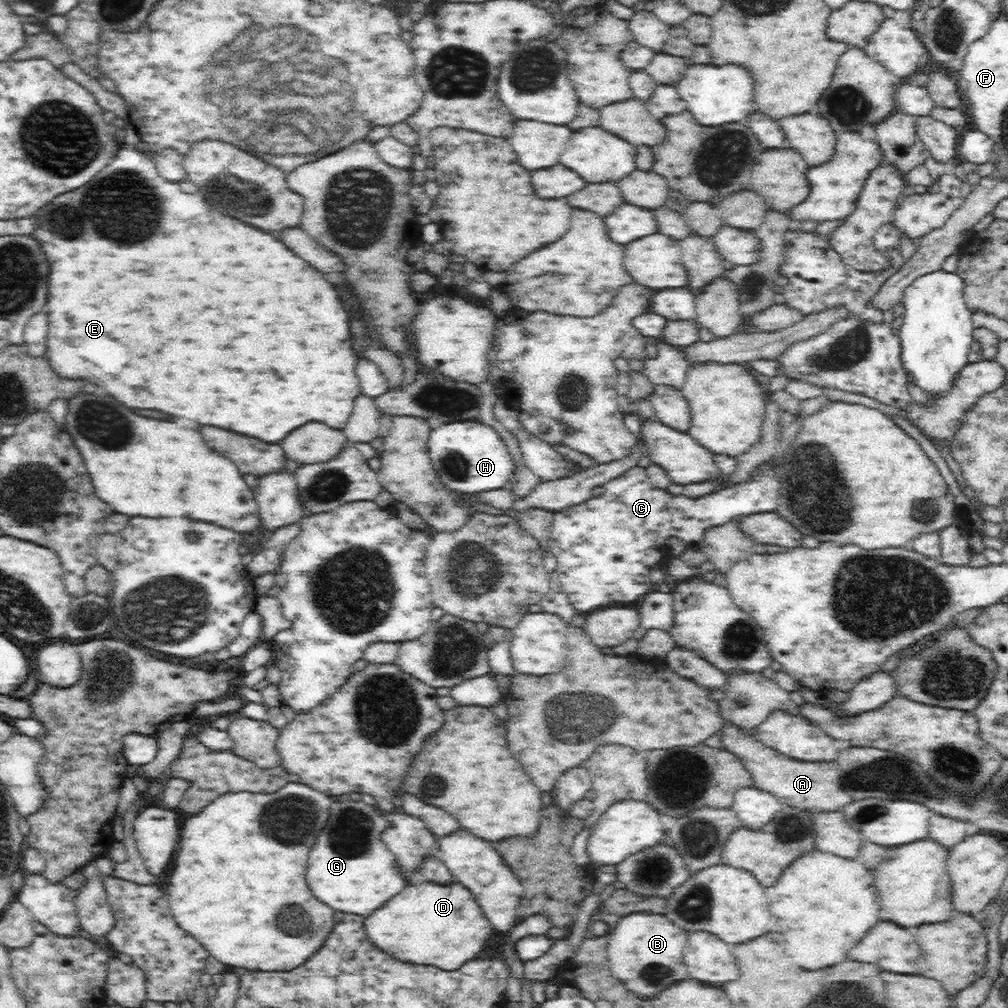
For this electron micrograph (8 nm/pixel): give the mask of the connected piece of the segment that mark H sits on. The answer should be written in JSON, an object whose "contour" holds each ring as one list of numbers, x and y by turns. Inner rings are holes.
{"contour":[[477,419,436,424,430,431,426,446,437,482,450,492,474,495,502,488,514,474,514,462,504,441,492,427]]}

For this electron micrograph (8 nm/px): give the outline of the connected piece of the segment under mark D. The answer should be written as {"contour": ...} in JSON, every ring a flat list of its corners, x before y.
{"contour":[[428,881,406,885,396,898,363,919,362,930,370,945,396,958,396,962,433,966,446,972,458,970,472,960,493,933,484,913,460,883,442,887]]}

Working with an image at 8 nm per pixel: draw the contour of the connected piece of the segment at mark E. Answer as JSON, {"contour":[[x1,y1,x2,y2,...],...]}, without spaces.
{"contour":[[132,172,110,174,104,180,94,178,72,192,56,196,30,218,33,224,28,236,40,244,50,266,48,302,44,306,48,314,45,359,60,379,90,380,128,408,158,410,170,416,190,418,202,426,240,432,266,444,278,444,294,428,308,422,324,422,341,431,346,426,354,408,354,398,361,394,354,374,356,358,352,358,352,348,348,348,348,312,344,312,344,306,336,296,336,288,274,236,220,214,208,202,202,202,200,196,184,194,180,192,180,186,176,190,176,184,166,182,160,175,150,184,150,180]]}

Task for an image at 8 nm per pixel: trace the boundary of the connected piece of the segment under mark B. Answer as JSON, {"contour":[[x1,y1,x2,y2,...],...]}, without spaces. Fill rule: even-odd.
{"contour":[[636,913,622,917,614,926,612,932,607,933,607,946,605,954,609,968,614,977,621,980,628,990,643,998,653,998,672,985,689,978,685,971,683,958,687,950,688,938,670,919,652,913],[646,968,662,968,664,978,648,980]]}

